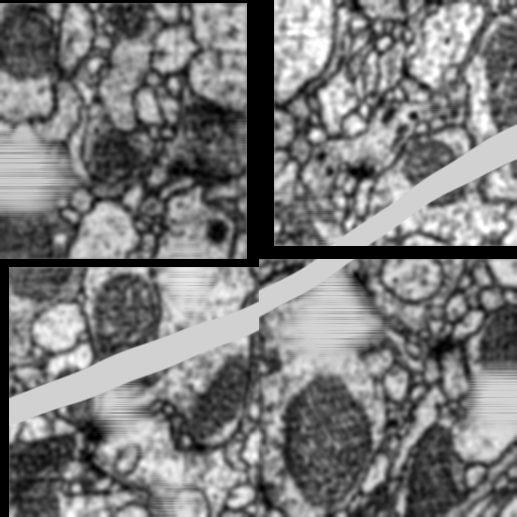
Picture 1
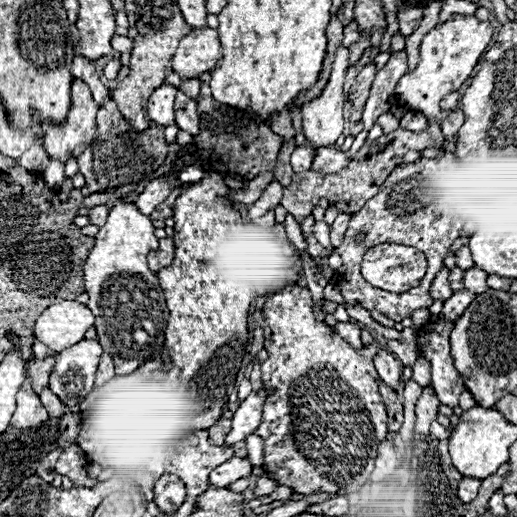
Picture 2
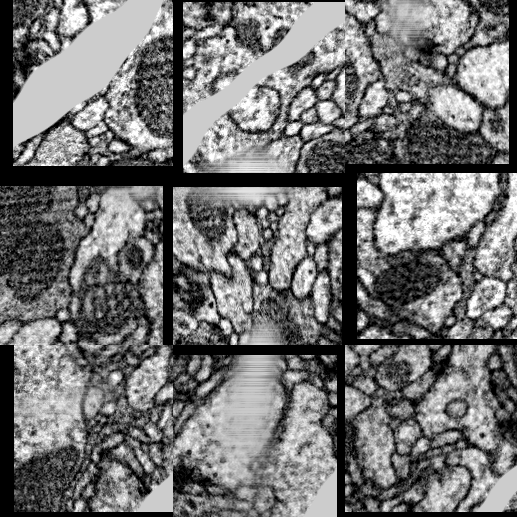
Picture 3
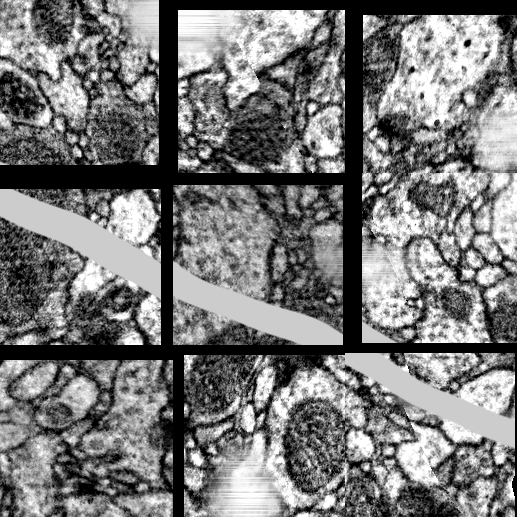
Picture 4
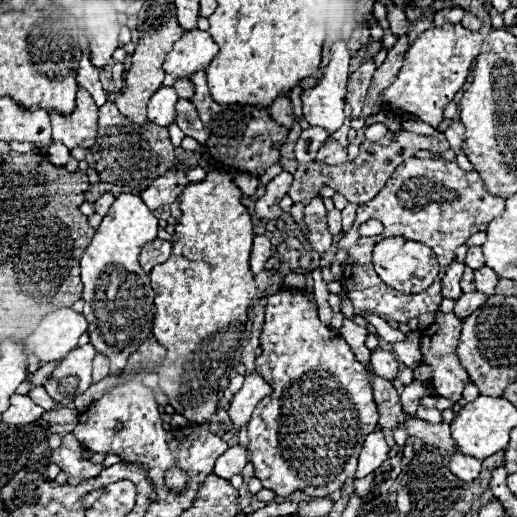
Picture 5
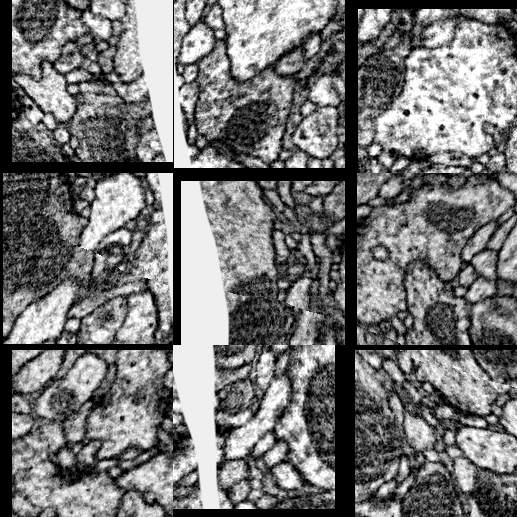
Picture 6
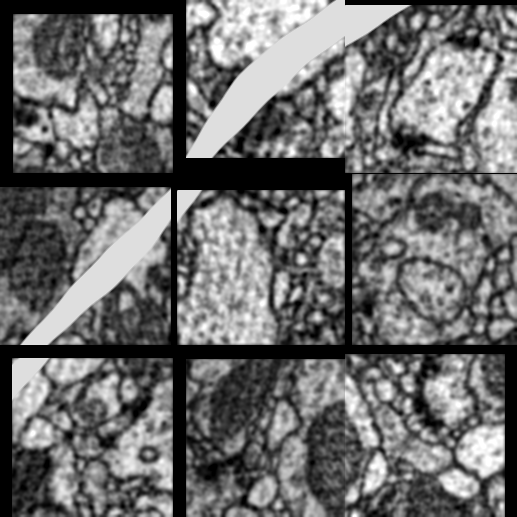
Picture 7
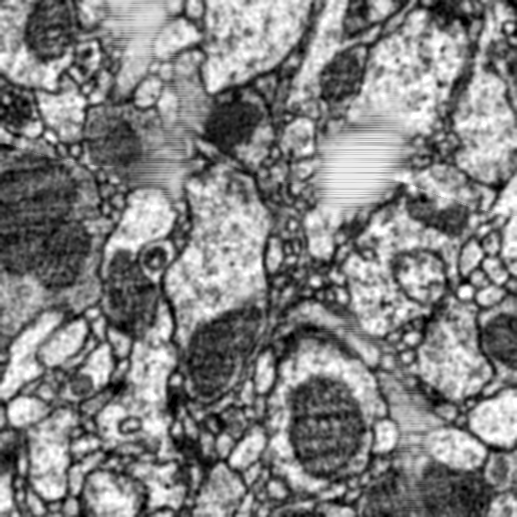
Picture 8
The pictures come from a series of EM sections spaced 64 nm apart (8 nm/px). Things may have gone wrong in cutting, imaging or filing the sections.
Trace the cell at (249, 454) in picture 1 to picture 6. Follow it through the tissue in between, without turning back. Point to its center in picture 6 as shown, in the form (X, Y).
(299, 299)

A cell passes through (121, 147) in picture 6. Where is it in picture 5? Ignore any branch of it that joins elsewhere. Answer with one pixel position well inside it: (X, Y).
(128, 155)

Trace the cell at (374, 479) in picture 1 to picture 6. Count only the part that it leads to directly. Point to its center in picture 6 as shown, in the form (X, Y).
(420, 434)

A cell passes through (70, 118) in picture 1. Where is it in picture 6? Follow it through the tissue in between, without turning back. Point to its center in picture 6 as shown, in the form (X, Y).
(52, 95)

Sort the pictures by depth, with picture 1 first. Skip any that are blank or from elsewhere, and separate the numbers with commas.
1, 2, 5, 7, 3, 8, 4, 6

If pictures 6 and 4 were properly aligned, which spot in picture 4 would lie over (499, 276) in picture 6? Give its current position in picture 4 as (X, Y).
(505, 256)

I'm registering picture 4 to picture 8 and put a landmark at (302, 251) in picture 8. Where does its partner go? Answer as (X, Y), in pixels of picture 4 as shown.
(307, 260)

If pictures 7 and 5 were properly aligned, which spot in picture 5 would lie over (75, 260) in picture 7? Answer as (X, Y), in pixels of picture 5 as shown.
(85, 255)

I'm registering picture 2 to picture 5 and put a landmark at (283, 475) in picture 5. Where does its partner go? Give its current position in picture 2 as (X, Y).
(303, 470)

